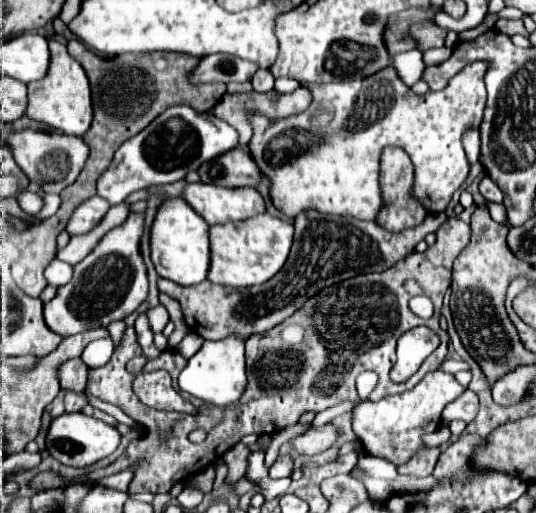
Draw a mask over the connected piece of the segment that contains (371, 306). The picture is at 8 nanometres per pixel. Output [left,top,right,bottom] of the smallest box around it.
[87,218,471,494]

